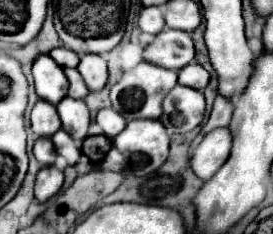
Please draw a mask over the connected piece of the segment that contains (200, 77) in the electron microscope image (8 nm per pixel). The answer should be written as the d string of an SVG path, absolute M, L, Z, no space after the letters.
M187 64L179 70L179 84L189 86L195 90L203 90L209 84L209 72L199 64Z

